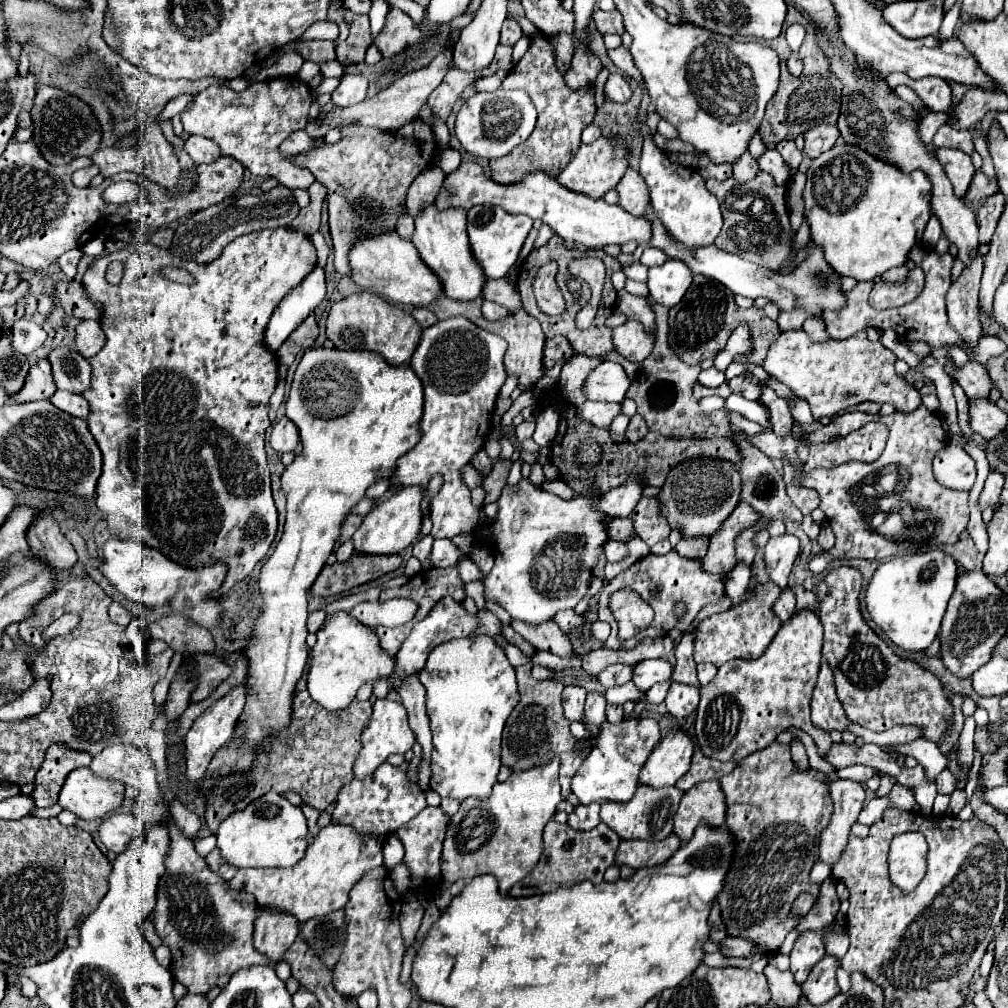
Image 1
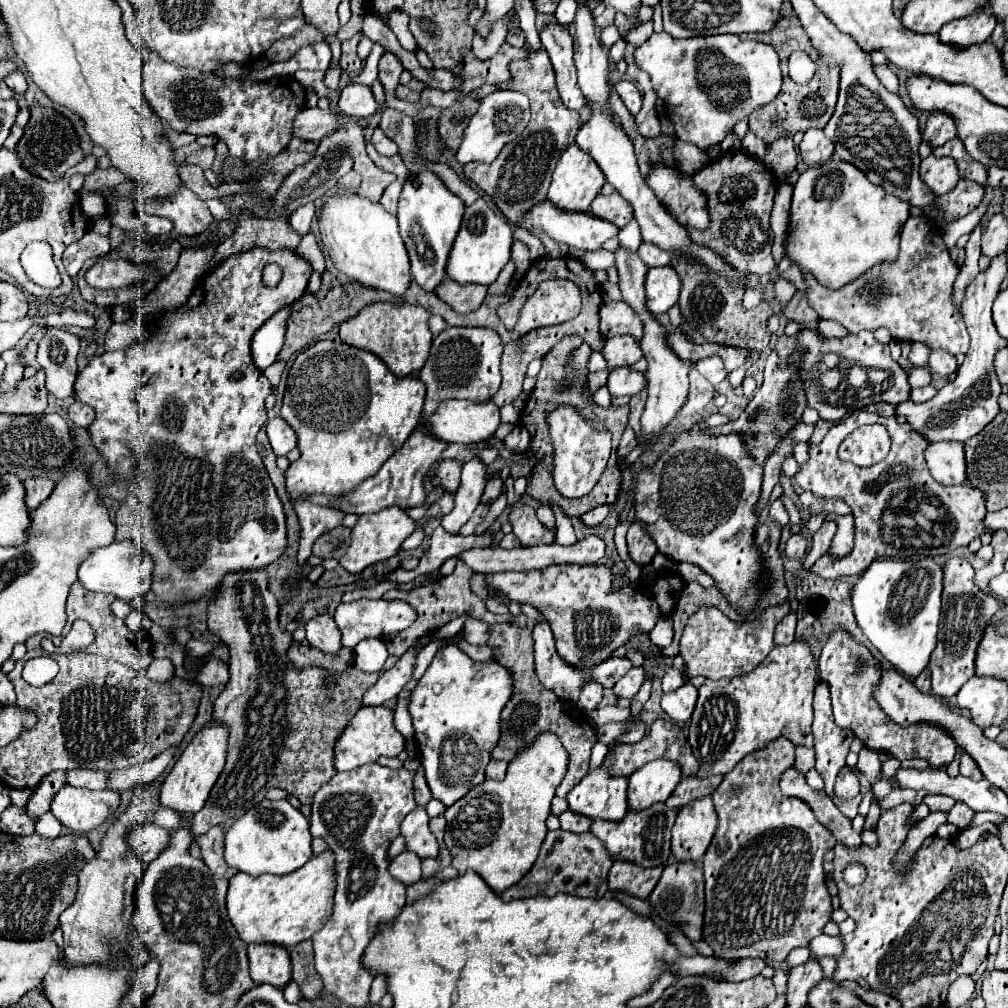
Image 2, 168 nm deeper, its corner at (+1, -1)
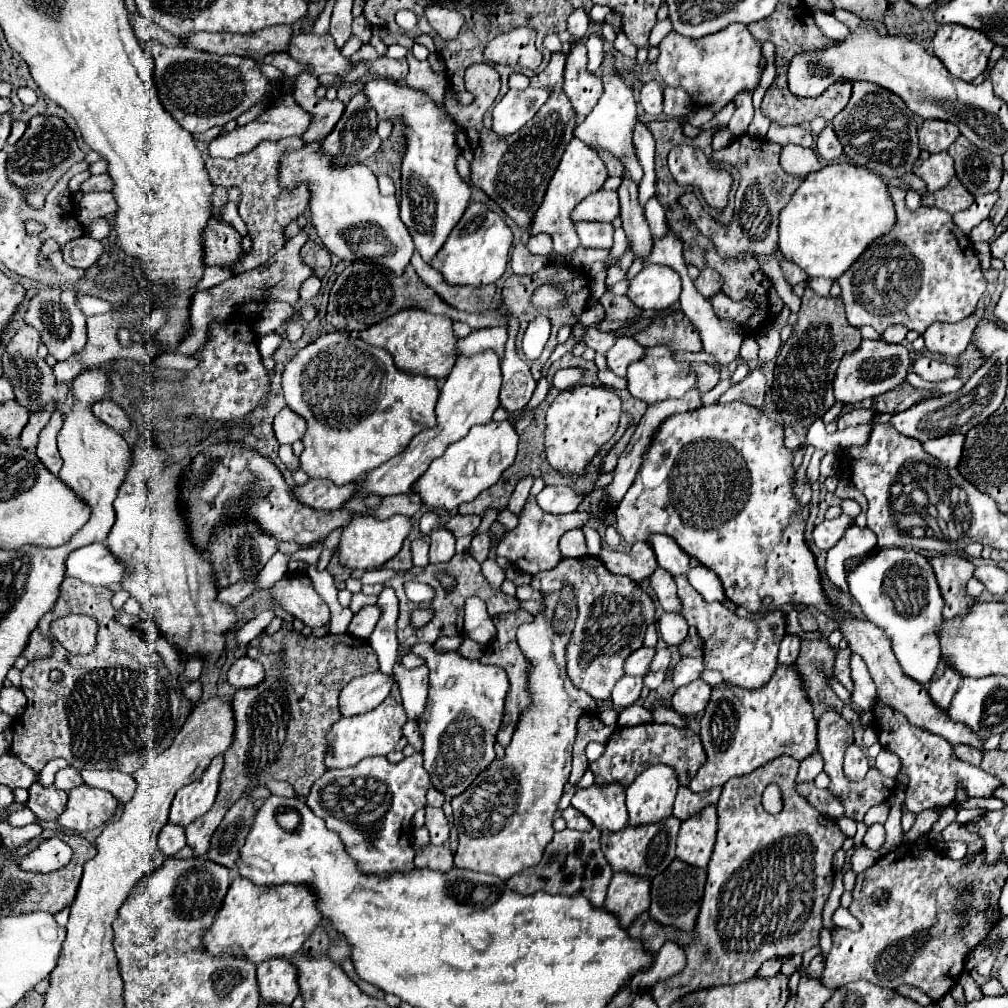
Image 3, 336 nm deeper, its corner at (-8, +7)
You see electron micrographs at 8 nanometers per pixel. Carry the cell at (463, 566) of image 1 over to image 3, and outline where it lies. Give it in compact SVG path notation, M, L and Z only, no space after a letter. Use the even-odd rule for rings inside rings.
M581 557L581 559L561 559L559 565L551 571L543 571L533 575L533 587L539 587L539 591L557 591L561 589L561 583L569 581L575 587L577 593L577 607L579 607L579 617L577 625L573 629L573 637L567 647L567 675L573 681L573 685L587 695L591 695L595 701L607 701L611 695L613 685L625 675L623 663L627 655L637 651L643 645L645 631L653 623L655 615L655 605L651 597L629 577L619 577L607 571L607 567L597 559L597 557Z

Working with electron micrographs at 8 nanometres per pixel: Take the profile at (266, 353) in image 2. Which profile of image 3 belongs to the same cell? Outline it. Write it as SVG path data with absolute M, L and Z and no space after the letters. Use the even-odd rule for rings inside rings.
M269 333L269 335L261 337L259 339L259 353L261 353L261 357L271 357L279 349L281 341L283 341L283 335L277 335L277 333Z

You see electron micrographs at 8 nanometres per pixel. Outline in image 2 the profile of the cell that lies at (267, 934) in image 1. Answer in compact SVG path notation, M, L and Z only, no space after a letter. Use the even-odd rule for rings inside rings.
M250 943L250 977L256 983L272 983L284 987L290 981L292 965L286 947L274 947L274 943Z

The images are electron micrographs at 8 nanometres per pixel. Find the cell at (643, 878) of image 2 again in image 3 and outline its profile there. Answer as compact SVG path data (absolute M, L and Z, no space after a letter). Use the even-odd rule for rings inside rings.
M615 873L607 891L605 911L611 911L623 929L627 929L643 911L649 909L649 879Z

